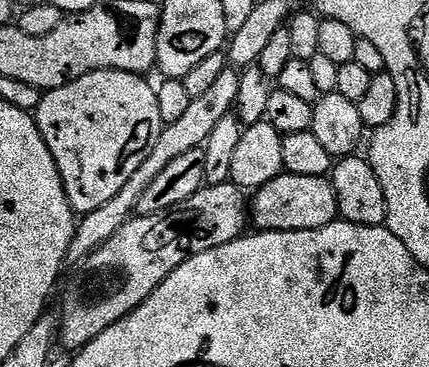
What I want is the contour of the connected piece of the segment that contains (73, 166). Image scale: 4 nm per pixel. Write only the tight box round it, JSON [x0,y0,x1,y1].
[33,70,165,214]

